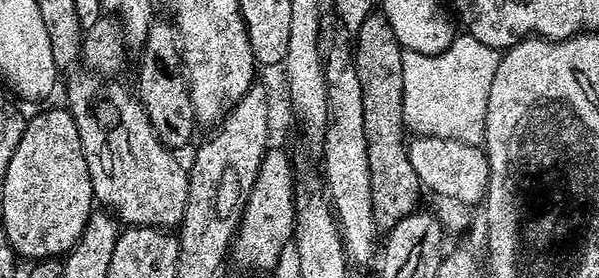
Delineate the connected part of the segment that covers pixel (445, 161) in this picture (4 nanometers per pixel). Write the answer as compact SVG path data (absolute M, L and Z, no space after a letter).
M412 136L411 145L406 146L409 163L417 171L420 186L432 189L439 197L460 201L463 205L475 205L487 196L487 184L491 182L491 167L486 152L467 139L458 137Z

